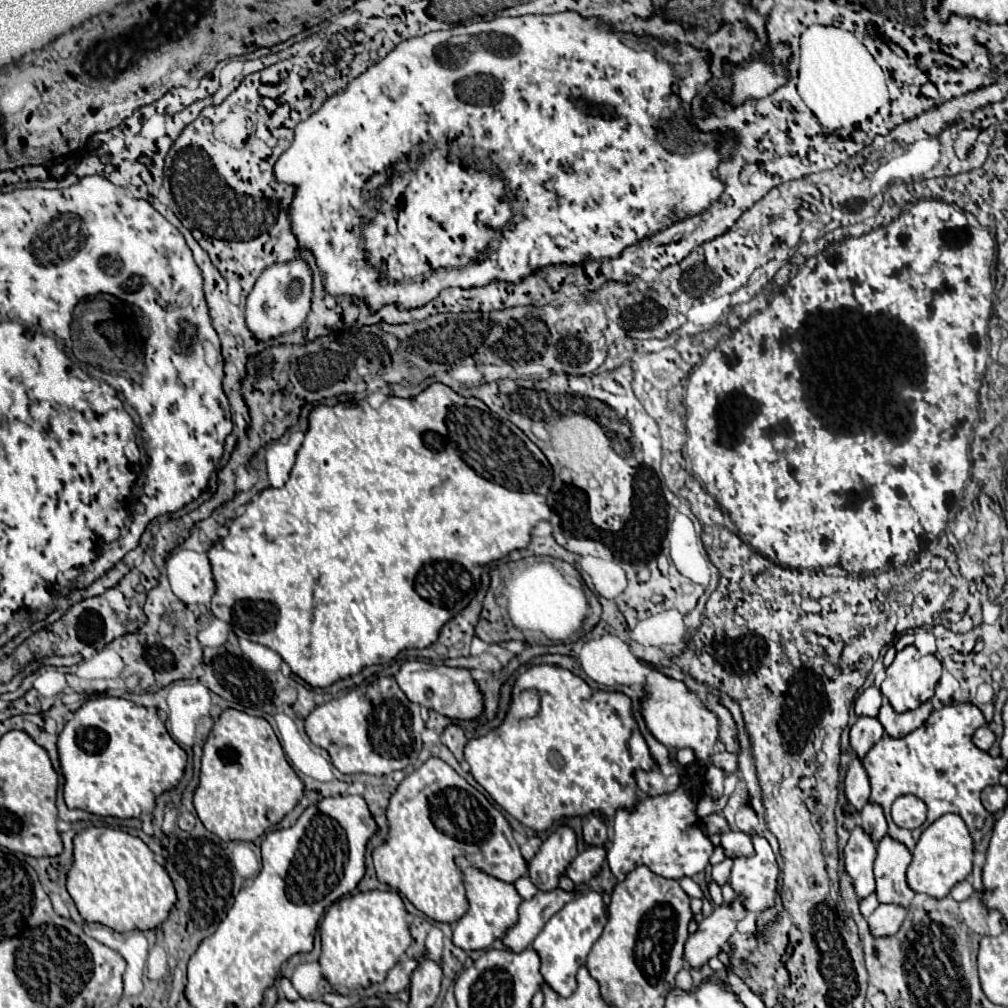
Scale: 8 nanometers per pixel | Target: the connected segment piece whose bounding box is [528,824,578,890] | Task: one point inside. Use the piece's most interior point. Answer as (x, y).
(559, 848)

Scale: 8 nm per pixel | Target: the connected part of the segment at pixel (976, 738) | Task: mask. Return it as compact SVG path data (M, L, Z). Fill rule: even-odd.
M982 726L982 728L978 728L976 732L974 732L974 736L972 736L972 742L980 748L980 750L988 750L988 746L992 746L992 742L994 742L994 734L990 732L990 728L988 726Z

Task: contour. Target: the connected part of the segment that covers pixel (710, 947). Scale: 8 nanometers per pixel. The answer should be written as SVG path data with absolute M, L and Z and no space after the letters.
M736 898L732 904L722 904L714 908L714 912L704 918L698 926L698 932L692 934L686 942L684 958L690 966L700 968L712 956L720 952L720 948L728 942L728 938L736 932L736 926L746 918L744 904Z

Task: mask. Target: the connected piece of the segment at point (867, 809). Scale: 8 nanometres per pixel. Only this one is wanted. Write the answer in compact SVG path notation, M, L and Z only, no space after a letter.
M868 802L860 814L862 814L862 828L866 832L870 832L870 836L876 842L880 842L880 838L884 838L886 832L888 832L888 824L886 824L884 810L880 810L880 806L872 806Z

